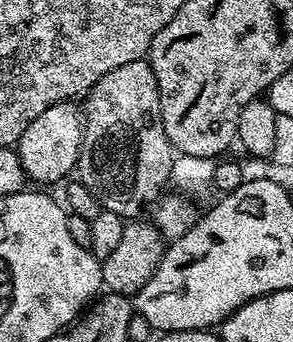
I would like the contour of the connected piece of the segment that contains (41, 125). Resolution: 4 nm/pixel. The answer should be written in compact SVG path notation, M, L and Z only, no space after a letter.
M62 100L58 104L48 106L48 110L40 114L40 118L28 122L28 130L24 130L24 134L17 142L18 161L21 162L27 177L38 183L35 185L46 186L42 184L54 184L62 179L65 181L78 167L78 155L82 149L84 116L79 105L77 108L74 104L77 103Z

